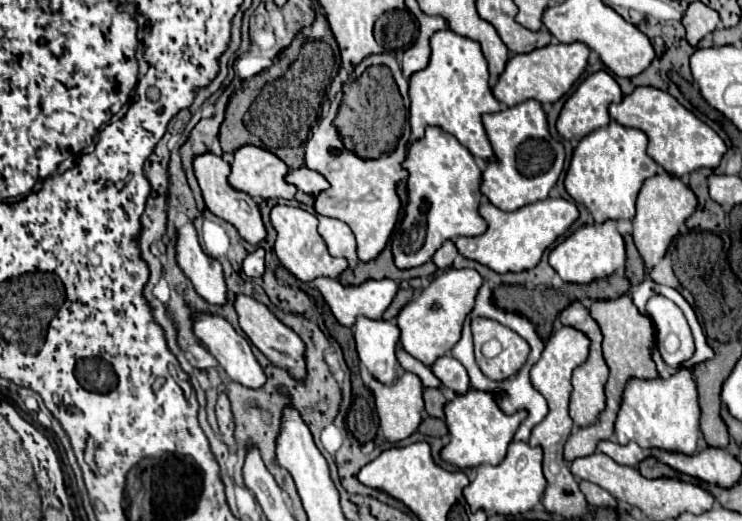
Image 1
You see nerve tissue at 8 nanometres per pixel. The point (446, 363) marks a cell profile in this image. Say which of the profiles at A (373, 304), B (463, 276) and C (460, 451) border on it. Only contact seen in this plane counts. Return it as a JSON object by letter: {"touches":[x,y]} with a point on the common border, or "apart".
{"A":"apart","B":{"touches":[438,358]},"C":{"touches":[464,394]}}

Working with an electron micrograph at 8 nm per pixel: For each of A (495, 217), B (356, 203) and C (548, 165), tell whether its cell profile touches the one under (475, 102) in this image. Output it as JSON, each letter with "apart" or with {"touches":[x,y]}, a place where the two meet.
{"A":"apart","B":{"touches":[410,129]},"C":{"touches":[488,137]}}

